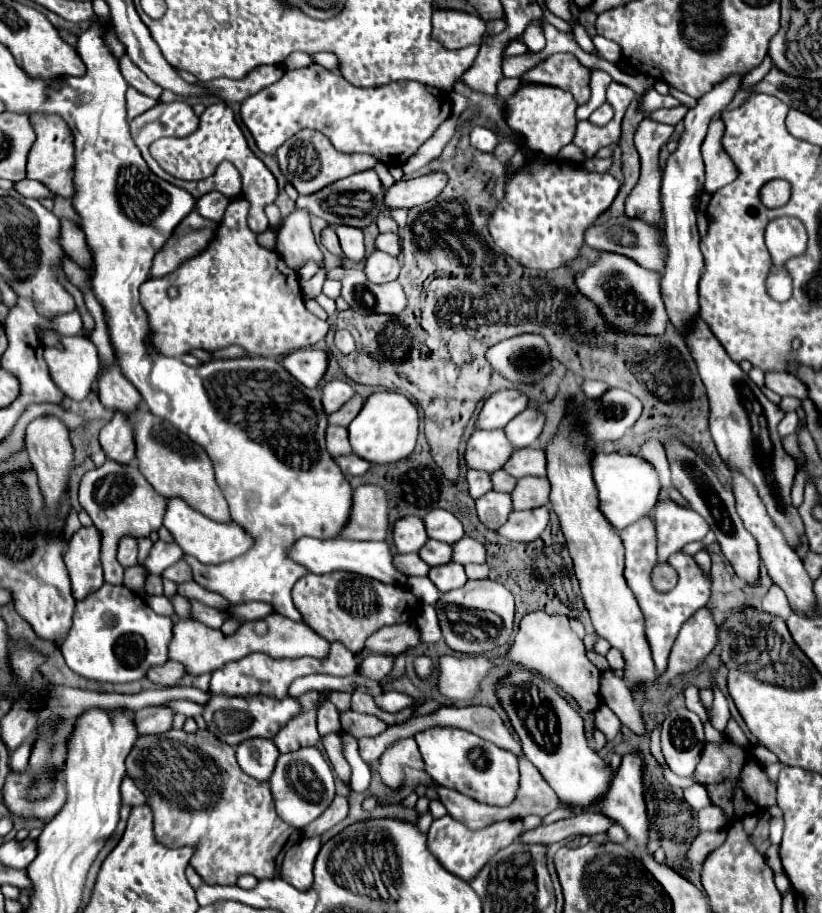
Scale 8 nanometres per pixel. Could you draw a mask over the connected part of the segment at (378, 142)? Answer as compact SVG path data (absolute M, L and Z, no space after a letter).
M312 64L300 70L286 70L280 82L244 98L240 118L264 154L276 154L286 138L292 138L302 128L310 128L322 132L338 152L364 152L380 158L386 166L400 166L450 118L450 96L410 80L380 88L356 88L340 72Z

